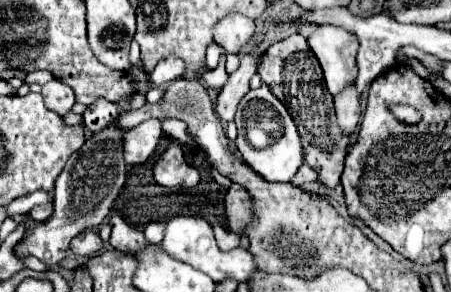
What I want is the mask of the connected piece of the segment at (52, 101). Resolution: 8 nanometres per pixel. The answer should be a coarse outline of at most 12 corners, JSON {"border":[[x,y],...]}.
{"border":[[52,79],[42,87],[44,105],[64,117],[74,105],[72,89]]}

